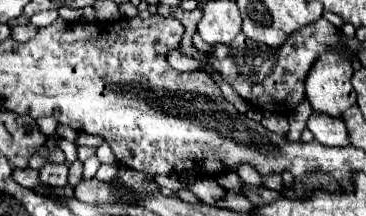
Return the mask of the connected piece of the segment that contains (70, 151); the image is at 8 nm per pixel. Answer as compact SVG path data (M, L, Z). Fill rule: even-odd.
M62 140L59 142L59 147L65 153L67 166L71 165L75 160L77 160L77 147L75 143Z

